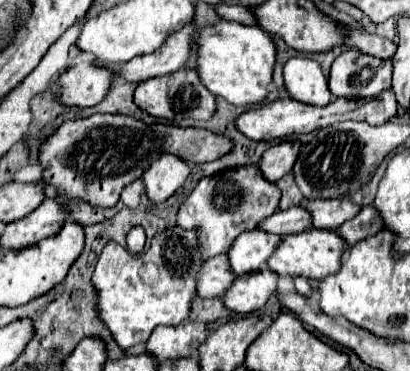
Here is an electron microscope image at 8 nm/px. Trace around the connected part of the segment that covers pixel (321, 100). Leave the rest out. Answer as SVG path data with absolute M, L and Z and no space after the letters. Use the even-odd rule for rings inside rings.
M292 57L284 67L284 83L292 99L310 105L328 105L332 93L328 91L328 79L322 73L318 61L310 57Z

